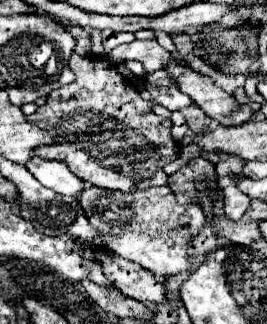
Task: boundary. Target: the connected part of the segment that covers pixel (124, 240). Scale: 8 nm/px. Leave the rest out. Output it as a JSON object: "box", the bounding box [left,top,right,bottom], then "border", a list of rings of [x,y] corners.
{"box":[77,185,205,279],"border":[[[87,185],[77,201],[89,223],[99,231],[101,245],[127,261],[139,263],[143,269],[165,279],[183,273],[191,265],[187,247],[191,239],[205,227],[203,209],[197,203],[177,203],[169,187],[151,187],[135,193],[121,193]]]}

